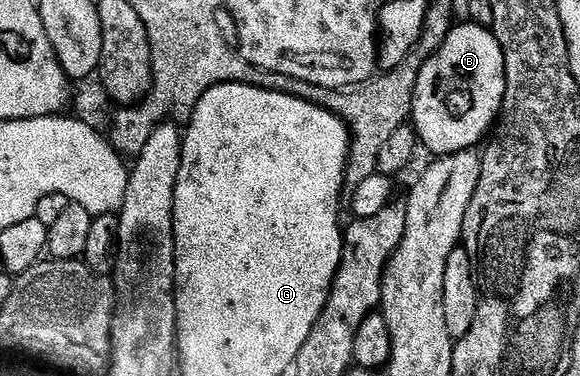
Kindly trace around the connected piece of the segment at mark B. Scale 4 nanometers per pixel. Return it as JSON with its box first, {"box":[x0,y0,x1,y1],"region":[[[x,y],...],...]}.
{"box":[412,21,506,157],"region":[[[466,21],[463,27],[455,26],[442,43],[442,47],[422,65],[418,72],[418,84],[414,89],[414,112],[412,118],[412,127],[418,130],[421,144],[431,151],[435,156],[441,157],[445,155],[456,154],[458,151],[468,151],[477,148],[482,138],[495,126],[496,120],[503,112],[503,104],[506,101],[506,55],[502,51],[502,47],[498,44],[498,39],[494,35],[493,30],[489,26],[473,21]]]}

